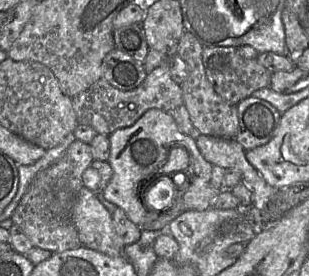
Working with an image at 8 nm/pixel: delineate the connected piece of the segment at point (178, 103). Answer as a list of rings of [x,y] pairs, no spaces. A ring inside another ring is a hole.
[[[165,63],[150,72],[137,88],[123,91],[108,83],[102,77],[87,90],[72,98],[72,104],[79,125],[92,127],[98,134],[110,136],[118,129],[130,127],[150,109],[159,109],[170,114],[184,134],[196,140],[201,134],[193,125],[186,109],[182,87],[171,77]]]

